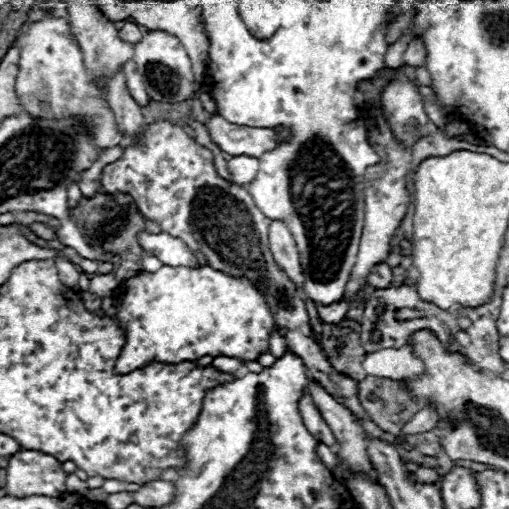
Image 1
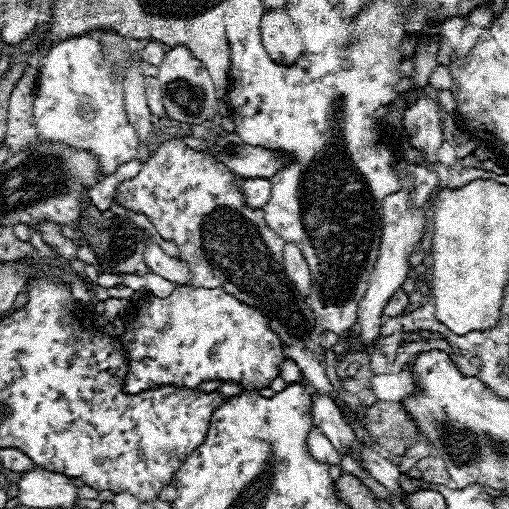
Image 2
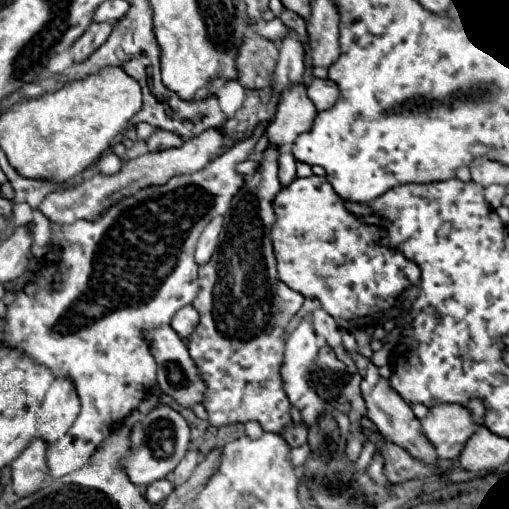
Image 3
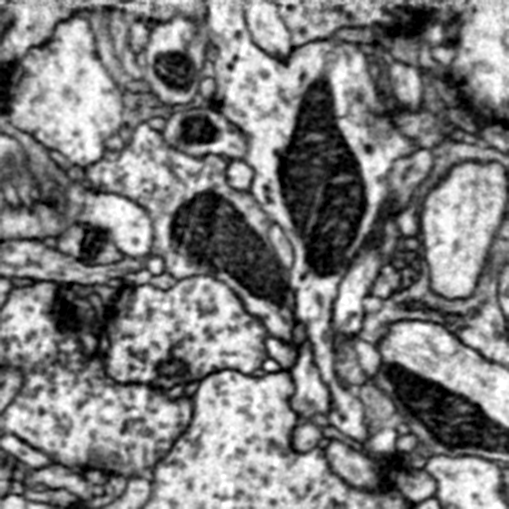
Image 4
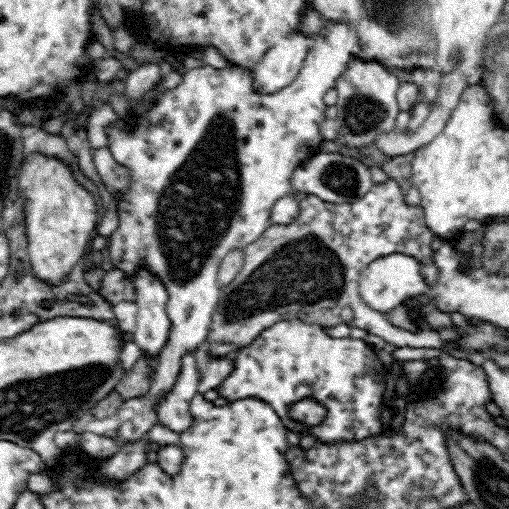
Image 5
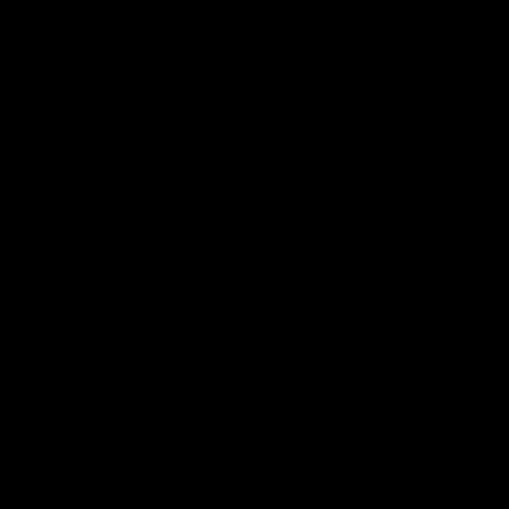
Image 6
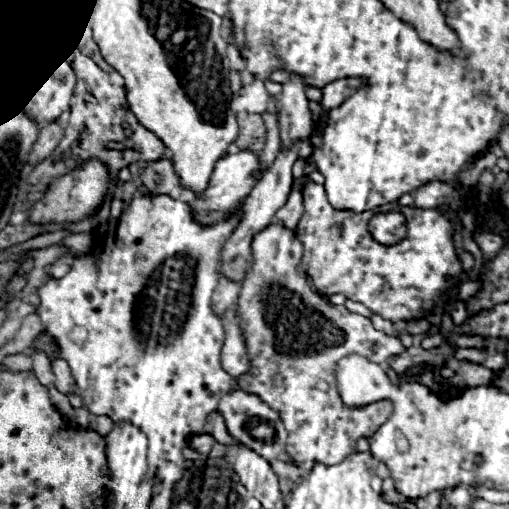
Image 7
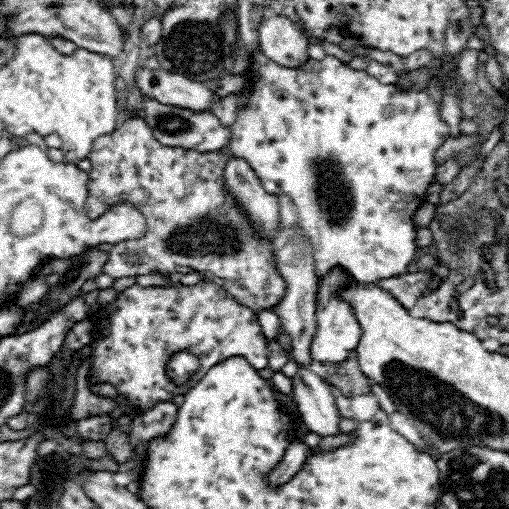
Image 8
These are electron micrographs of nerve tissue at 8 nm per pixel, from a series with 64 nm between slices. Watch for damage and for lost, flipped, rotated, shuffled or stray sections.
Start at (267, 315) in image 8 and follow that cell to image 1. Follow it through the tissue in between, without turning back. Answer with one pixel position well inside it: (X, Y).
(278, 346)

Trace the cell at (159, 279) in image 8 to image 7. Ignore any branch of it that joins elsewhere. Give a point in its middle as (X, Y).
(382, 324)

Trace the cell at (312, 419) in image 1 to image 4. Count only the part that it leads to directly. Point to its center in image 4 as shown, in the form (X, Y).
(305, 437)

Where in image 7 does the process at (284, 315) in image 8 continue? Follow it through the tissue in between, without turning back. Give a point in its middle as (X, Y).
(270, 193)

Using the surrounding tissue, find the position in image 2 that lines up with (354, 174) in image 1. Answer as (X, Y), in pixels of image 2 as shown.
(370, 198)

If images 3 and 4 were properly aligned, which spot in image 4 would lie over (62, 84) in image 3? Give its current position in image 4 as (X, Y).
(496, 248)

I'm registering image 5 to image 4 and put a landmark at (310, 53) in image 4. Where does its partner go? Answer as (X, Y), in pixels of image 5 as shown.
(238, 77)

